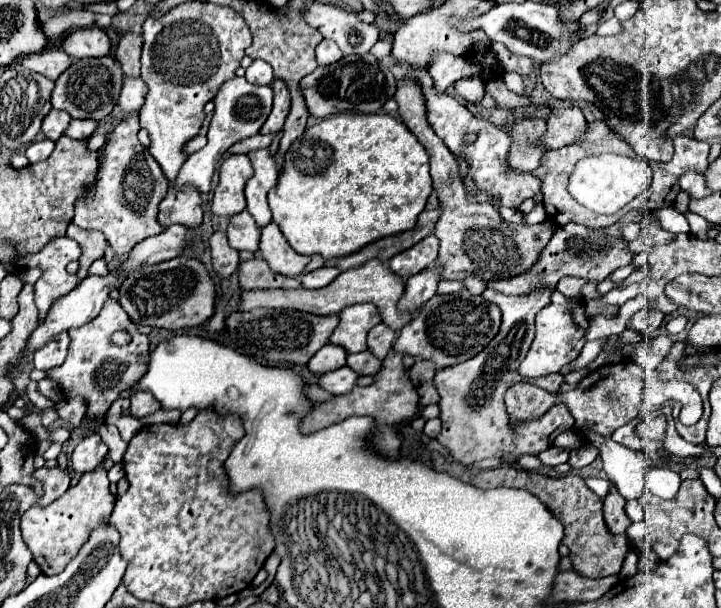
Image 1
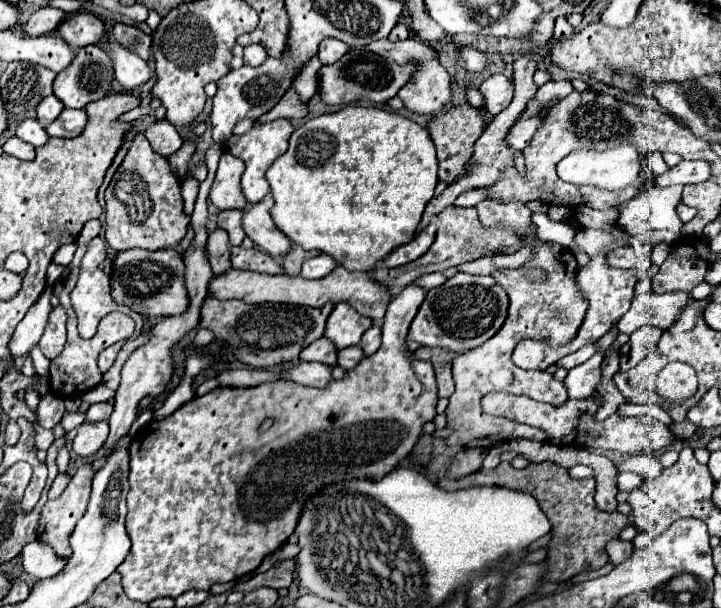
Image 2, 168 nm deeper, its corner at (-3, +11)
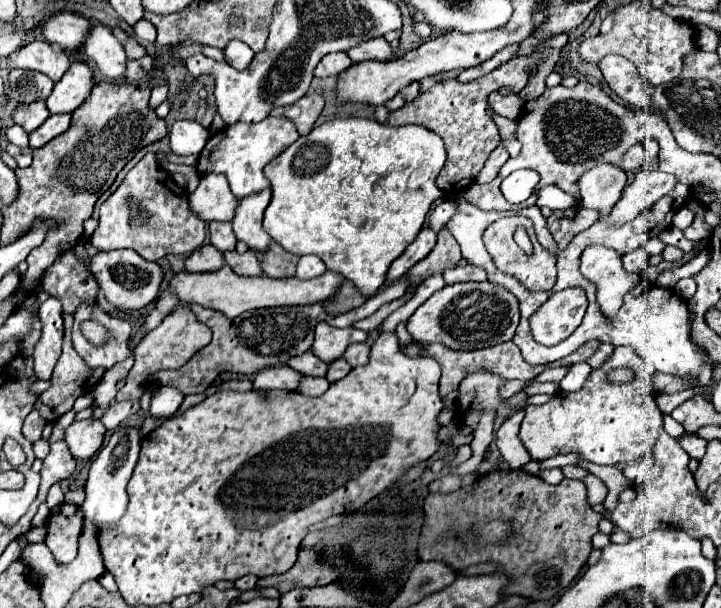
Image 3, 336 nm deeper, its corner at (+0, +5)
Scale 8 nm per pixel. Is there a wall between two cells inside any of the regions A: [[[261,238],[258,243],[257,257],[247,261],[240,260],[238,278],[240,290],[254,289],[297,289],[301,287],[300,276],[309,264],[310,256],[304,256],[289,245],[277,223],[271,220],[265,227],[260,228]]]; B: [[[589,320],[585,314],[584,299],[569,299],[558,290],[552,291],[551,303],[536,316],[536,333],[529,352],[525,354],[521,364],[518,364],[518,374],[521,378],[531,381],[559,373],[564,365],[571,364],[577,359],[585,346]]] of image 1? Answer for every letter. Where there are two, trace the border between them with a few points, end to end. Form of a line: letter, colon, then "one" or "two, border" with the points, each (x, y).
A: two, border (257, 257), (261, 257), (273, 270), (299, 278)
B: one

